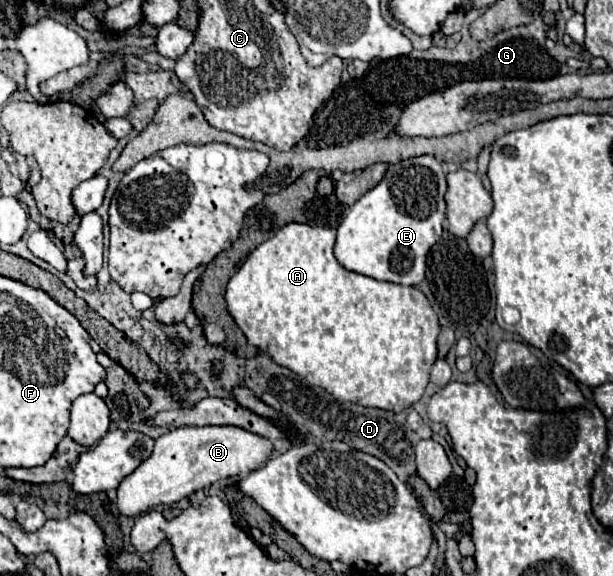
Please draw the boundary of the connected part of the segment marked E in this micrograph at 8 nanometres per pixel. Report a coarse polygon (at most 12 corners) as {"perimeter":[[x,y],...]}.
{"perimeter":[[431,155],[389,165],[341,221],[337,261],[425,279],[445,219]]}

